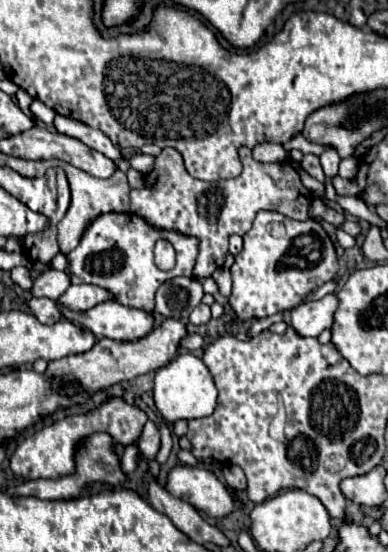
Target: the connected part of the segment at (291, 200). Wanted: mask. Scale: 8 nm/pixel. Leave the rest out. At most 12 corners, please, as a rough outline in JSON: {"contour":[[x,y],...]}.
{"contour":[[164,148],[132,212],[200,238],[196,278],[224,264],[228,236],[260,210],[308,220],[290,164],[240,148],[238,178],[202,182]]}

